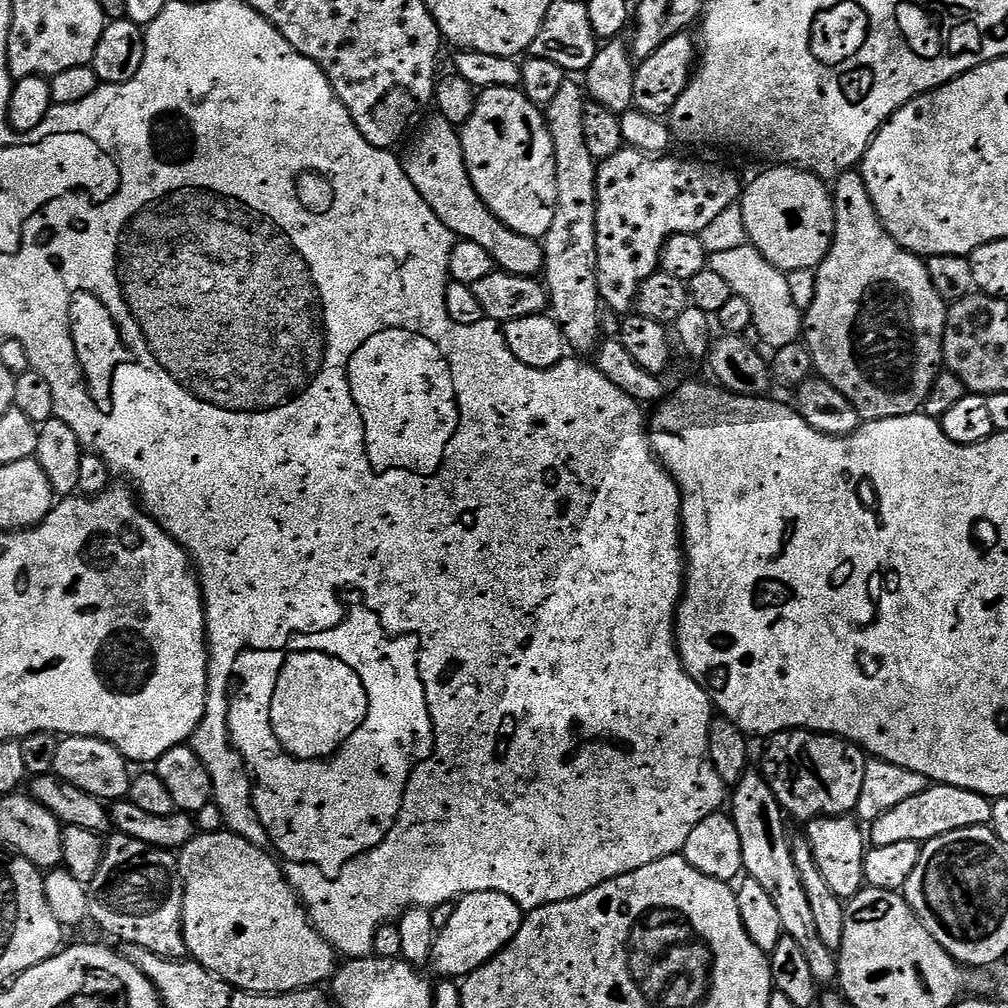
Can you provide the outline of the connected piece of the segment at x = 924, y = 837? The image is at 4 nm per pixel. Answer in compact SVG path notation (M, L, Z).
M932 784L922 790L922 794L914 794L914 798L906 798L906 802L894 806L894 810L886 810L870 824L871 847L891 846L894 842L918 842L924 845L927 840L938 838L942 834L950 834L954 830L982 828L991 825L993 801L974 790L966 790L949 784Z

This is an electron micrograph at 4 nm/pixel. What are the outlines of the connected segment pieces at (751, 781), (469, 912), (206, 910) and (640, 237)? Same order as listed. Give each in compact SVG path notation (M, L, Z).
M745 772L743 778L731 789L730 815L734 826L738 826L738 838L742 842L744 872L751 880L758 882L758 886L762 886L766 894L770 894L782 918L784 935L794 938L794 942L798 942L798 946L805 952L817 985L835 985L840 979L837 953L828 948L818 935L810 901L806 898L806 890L802 886L802 878L798 878L798 866L794 866L790 831L788 832L787 826L784 825L786 813L778 798L774 798L774 790L770 790L763 772Z
M472 892L455 901L455 908L444 929L437 931L436 941L432 947L431 967L436 967L437 977L463 978L478 970L490 958L497 956L503 948L518 934L526 912L506 894L497 892Z
M231 830L205 832L198 834L186 845L179 849L180 876L184 879L184 941L188 947L191 959L203 968L208 968L215 976L220 976L228 984L241 988L243 992L257 994L279 994L281 992L299 992L301 988L315 988L331 981L338 967L338 953L322 934L312 925L308 909L300 903L300 898L284 876L281 861L273 853L251 844L246 838L236 835Z
M625 146L620 149L618 154L599 161L596 169L596 245L598 246L598 270L596 273L598 274L598 290L601 301L617 314L628 314L635 309L638 288L642 286L642 282L646 282L646 278L650 278L650 274L654 274L659 269L660 251L664 248L665 242L678 234L695 236L702 230L706 230L706 226L710 226L710 222L714 222L714 218L718 218L718 214L722 214L722 210L726 210L731 204L737 203L742 195L742 180L740 184L739 178L730 169L719 168L716 164L703 164L700 160L679 160L678 157L672 155L660 154L655 156Z

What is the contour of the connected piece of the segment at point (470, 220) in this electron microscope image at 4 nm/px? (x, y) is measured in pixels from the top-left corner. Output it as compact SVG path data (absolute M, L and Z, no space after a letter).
M432 114L423 121L422 127L411 140L403 149L405 152L402 152L404 173L406 178L410 178L410 182L414 182L414 190L422 194L424 204L430 206L434 214L438 214L441 225L459 239L478 242L478 246L482 246L482 250L490 254L493 265L499 271L539 277L544 271L544 250L541 241L520 236L507 228L476 193L464 161L457 125L446 122L446 118L438 114Z

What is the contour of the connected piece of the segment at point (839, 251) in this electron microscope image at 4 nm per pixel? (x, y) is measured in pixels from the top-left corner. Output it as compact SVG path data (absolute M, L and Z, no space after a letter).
M853 170L843 172L836 177L831 189L832 205L836 208L836 229L830 250L819 268L815 269L816 289L814 302L802 316L802 340L808 345L808 353L812 356L813 369L830 386L837 388L858 410L861 421L881 420L882 418L898 418L909 416L923 409L926 398L930 394L930 386L934 386L934 378L942 371L944 364L944 331L948 321L946 301L940 297L938 290L934 290L934 282L930 282L927 263L914 252L907 252L896 239L884 229L884 223L878 218L874 210L874 202L870 198L870 190L866 190L866 182Z

